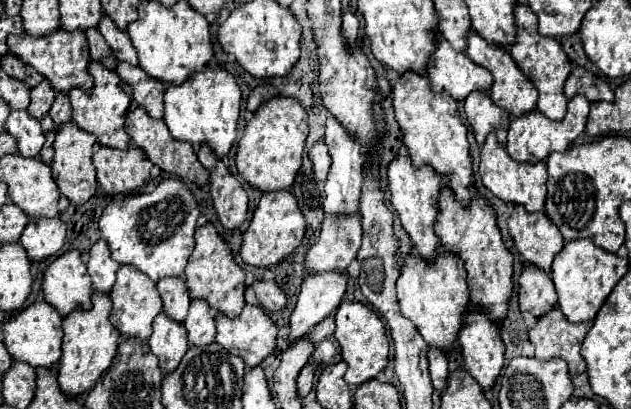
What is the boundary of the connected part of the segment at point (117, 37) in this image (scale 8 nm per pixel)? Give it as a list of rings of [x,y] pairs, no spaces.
[[[102,17],[100,25],[98,25],[98,31],[102,33],[102,37],[106,39],[106,43],[110,45],[110,49],[114,51],[114,57],[118,61],[126,61],[130,65],[138,65],[138,57],[136,57],[136,51],[134,51],[134,45],[128,37],[128,33],[120,31],[110,17]]]

